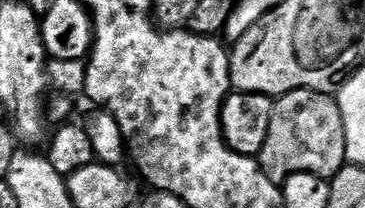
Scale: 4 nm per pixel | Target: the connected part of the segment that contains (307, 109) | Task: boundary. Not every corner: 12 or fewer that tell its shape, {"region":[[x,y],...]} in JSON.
{"region":[[298,89],[272,104],[258,156],[277,185],[348,163],[331,94]]}

